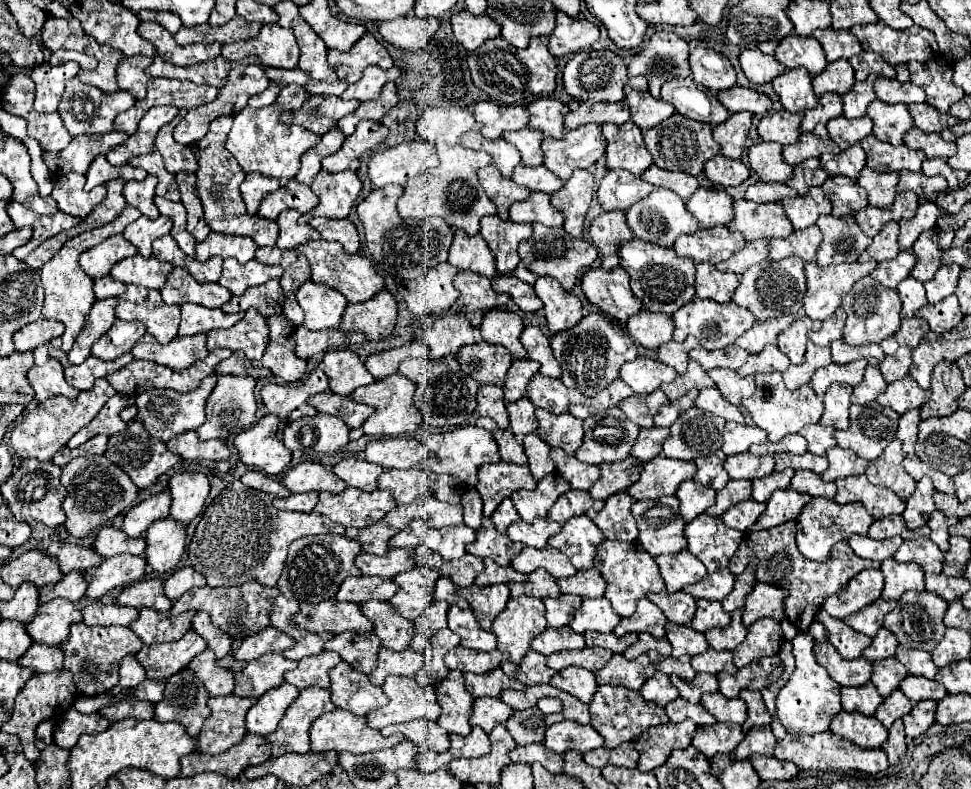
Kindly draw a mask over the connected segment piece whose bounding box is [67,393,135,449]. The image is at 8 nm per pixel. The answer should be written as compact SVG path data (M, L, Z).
M115 393L105 405L103 409L97 413L97 417L85 425L83 429L79 429L67 443L69 449L75 449L79 445L83 445L87 439L99 435L99 433L105 433L105 435L113 435L113 433L119 433L125 429L125 421L121 421L119 413L121 409L125 407L131 407L135 405L135 397L125 397L125 395L119 395Z

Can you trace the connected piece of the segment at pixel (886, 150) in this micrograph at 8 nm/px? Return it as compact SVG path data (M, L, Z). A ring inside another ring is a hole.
M869 135L861 141L863 151L867 153L867 167L879 173L887 171L921 171L925 155L913 151L907 145L889 145L879 141L875 135Z

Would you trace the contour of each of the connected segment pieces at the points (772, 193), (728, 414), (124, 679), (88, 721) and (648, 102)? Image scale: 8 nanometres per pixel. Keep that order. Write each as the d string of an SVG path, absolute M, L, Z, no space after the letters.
M763 181L751 185L745 193L745 197L755 203L771 203L771 201L781 201L785 197L795 197L795 195L797 195L797 191L785 183L775 183L775 185L771 183L769 185Z
M705 387L699 391L699 397L695 401L695 405L703 411L711 411L719 417L723 417L725 421L735 421L735 423L745 423L743 415L739 411L739 407L731 405L729 401L723 399L723 395L717 391L717 387Z
M129 655L119 665L119 687L137 687L145 679L145 669L139 665L136 655Z
M71 707L71 709L65 711L63 721L55 727L53 741L63 749L71 749L71 747L75 747L79 735L83 735L83 733L101 733L109 725L111 723L105 717L101 717L99 713L85 715L85 713L77 713L77 709Z
M627 87L625 89L625 101L631 107L631 119L635 125L639 125L643 131L657 127L661 121L671 117L675 113L673 105L669 105L663 99L651 97L649 91L637 91Z

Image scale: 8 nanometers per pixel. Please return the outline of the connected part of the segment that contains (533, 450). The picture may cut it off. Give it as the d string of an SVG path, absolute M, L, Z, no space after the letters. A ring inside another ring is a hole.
M529 433L529 435L523 437L523 449L525 449L527 459L529 459L531 475L537 481L541 481L545 475L549 475L549 473L555 471L555 463L549 457L551 447L545 445L545 441L541 441L537 433Z

